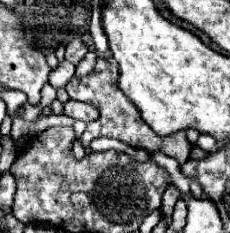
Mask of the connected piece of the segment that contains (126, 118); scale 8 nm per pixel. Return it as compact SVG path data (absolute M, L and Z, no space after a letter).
M100 58L98 68L84 78L74 76L66 86L66 92L70 94L70 98L88 102L88 104L96 106L100 112L100 116L96 120L88 122L88 128L78 139L84 148L89 147L90 140L98 138L98 136L108 136L108 138L120 140L132 148L144 148L148 152L162 152L166 156L176 158L180 164L188 162L192 144L188 142L186 132L174 132L172 136L156 136L156 132L152 132L152 128L148 128L148 124L140 118L140 112L136 110L136 106L118 88L118 64L114 60Z

